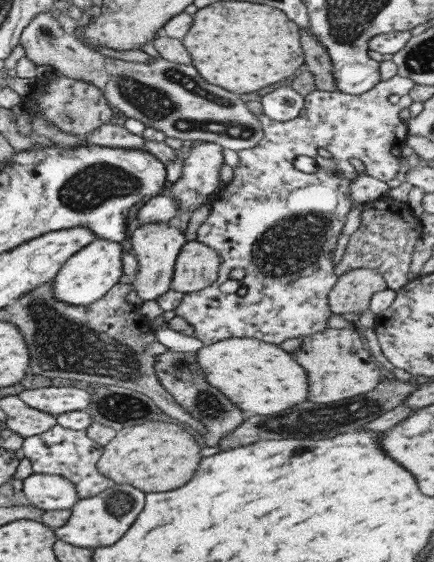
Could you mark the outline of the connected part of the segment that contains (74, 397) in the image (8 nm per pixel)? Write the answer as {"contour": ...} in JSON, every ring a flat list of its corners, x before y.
{"contour":[[47,386,24,389,16,394,25,404,57,417,66,412,87,410,91,395,81,387]]}

